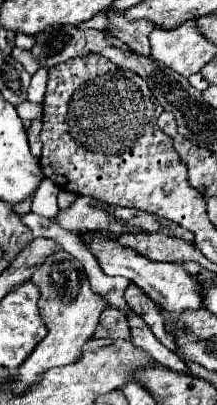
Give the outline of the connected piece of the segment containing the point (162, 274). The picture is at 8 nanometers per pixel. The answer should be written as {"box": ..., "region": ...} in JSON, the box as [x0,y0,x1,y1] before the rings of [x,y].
{"box":[79,230,201,312],"region":[[[95,230],[95,232],[79,232],[79,238],[87,244],[87,248],[97,258],[101,270],[109,276],[123,276],[137,284],[141,290],[145,290],[161,308],[171,312],[185,312],[193,308],[201,308],[201,294],[195,284],[195,280],[179,266],[179,264],[165,264],[165,262],[153,262],[141,254],[135,254],[131,248],[121,246],[111,232]]]}

